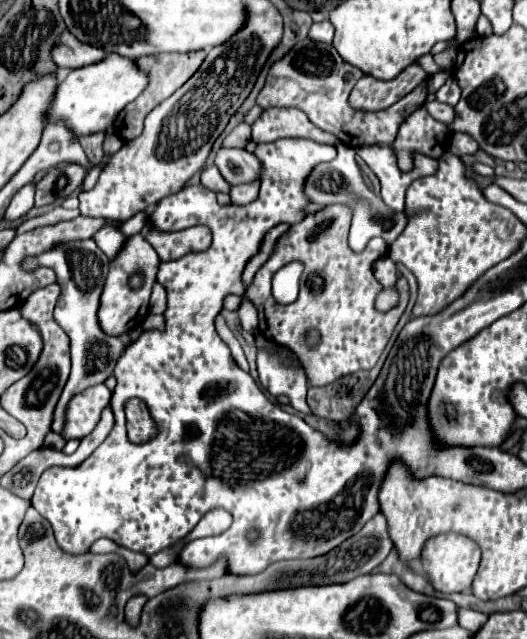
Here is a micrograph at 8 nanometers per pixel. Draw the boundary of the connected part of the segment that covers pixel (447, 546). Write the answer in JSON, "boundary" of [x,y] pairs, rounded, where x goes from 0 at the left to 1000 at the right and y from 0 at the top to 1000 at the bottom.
{"boundary":[[[869,834],[827,837],[808,847],[805,862],[801,862],[801,887],[816,900],[820,915],[839,928],[888,925],[907,894],[907,881],[911,881],[911,856],[892,840],[880,840]]]}

